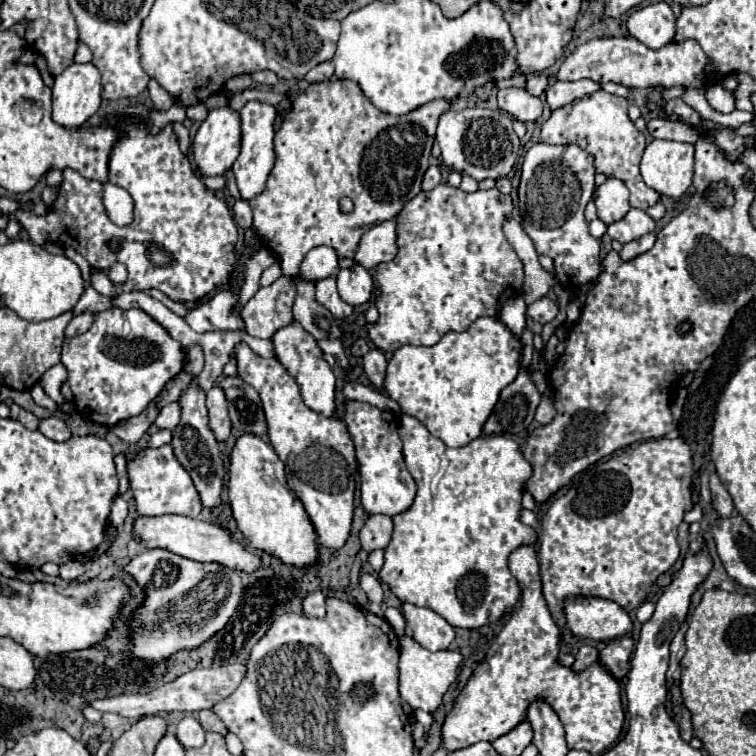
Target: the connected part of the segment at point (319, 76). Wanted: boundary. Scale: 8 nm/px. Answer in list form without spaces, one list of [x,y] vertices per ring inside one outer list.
[[[325,61],[325,63],[319,63],[317,67],[313,67],[307,75],[305,75],[305,81],[309,83],[319,83],[319,81],[327,81],[333,77],[333,63],[331,61]]]

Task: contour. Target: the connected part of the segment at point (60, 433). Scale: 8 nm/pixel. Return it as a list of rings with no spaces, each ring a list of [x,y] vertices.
[[[51,415],[51,417],[47,417],[47,419],[41,419],[41,421],[39,421],[39,431],[41,431],[45,437],[53,439],[53,441],[67,441],[67,439],[71,437],[69,427],[67,427],[65,421],[63,421],[61,417],[57,417],[57,415]]]

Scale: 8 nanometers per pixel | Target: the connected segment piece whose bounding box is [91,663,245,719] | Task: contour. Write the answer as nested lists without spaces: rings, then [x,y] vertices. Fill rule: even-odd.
[[[235,663],[235,665],[223,665],[223,667],[203,667],[203,669],[193,669],[175,681],[147,693],[147,695],[119,695],[113,699],[99,699],[91,703],[91,707],[99,709],[101,713],[111,711],[121,717],[129,719],[139,719],[143,715],[159,715],[159,713],[171,713],[171,711],[201,711],[201,709],[211,709],[219,699],[231,695],[241,679],[245,677],[245,665]]]

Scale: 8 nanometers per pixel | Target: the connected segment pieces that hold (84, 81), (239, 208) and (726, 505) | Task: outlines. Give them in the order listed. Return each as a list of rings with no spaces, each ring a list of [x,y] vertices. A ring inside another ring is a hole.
[[[73,63],[61,75],[55,77],[53,85],[53,121],[67,129],[79,129],[97,113],[101,105],[101,73],[93,63]]]
[[[243,199],[235,201],[235,205],[233,205],[233,217],[235,217],[235,223],[241,229],[249,229],[251,227],[251,209],[249,209],[249,203],[243,201]]]
[[[717,473],[709,475],[709,489],[711,489],[711,497],[713,497],[713,507],[721,517],[729,517],[733,511],[733,499],[729,495],[729,491],[723,487],[723,483],[719,481]]]

